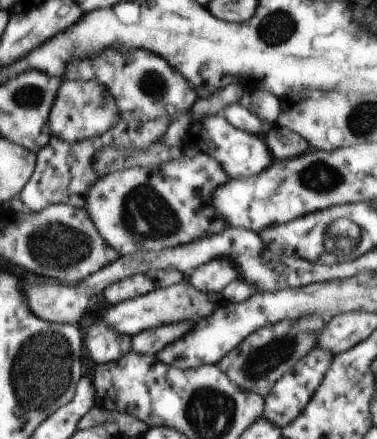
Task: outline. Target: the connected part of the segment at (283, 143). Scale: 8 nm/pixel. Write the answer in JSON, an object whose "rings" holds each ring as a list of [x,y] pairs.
{"rings":[[[279,125],[272,126],[265,134],[275,160],[292,160],[311,149],[300,134]]]}

